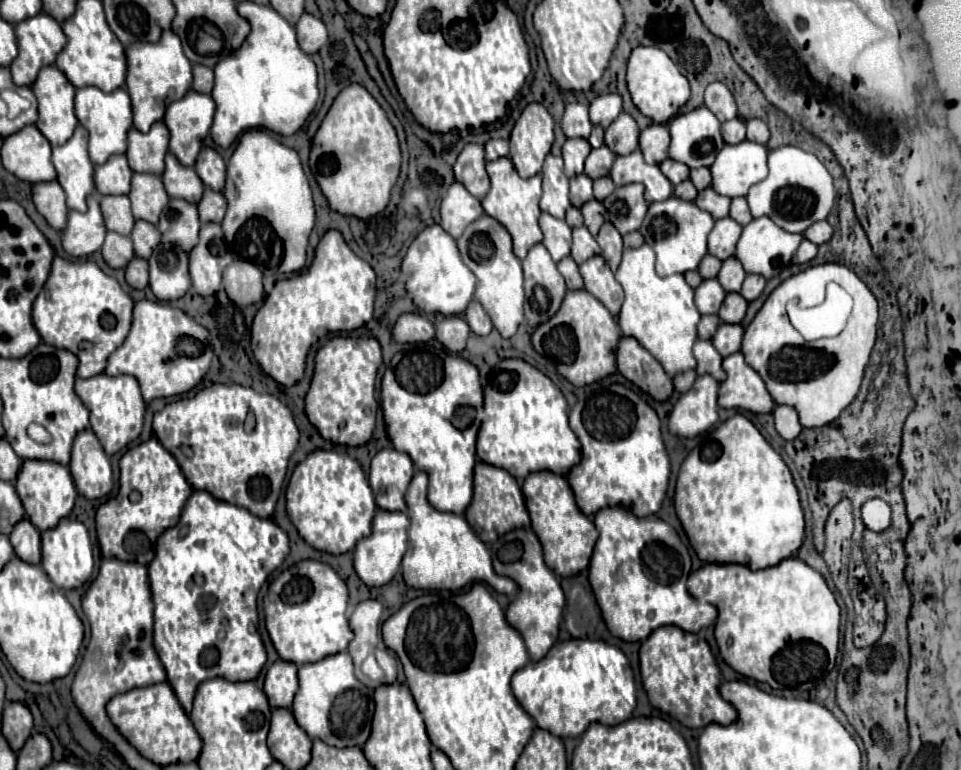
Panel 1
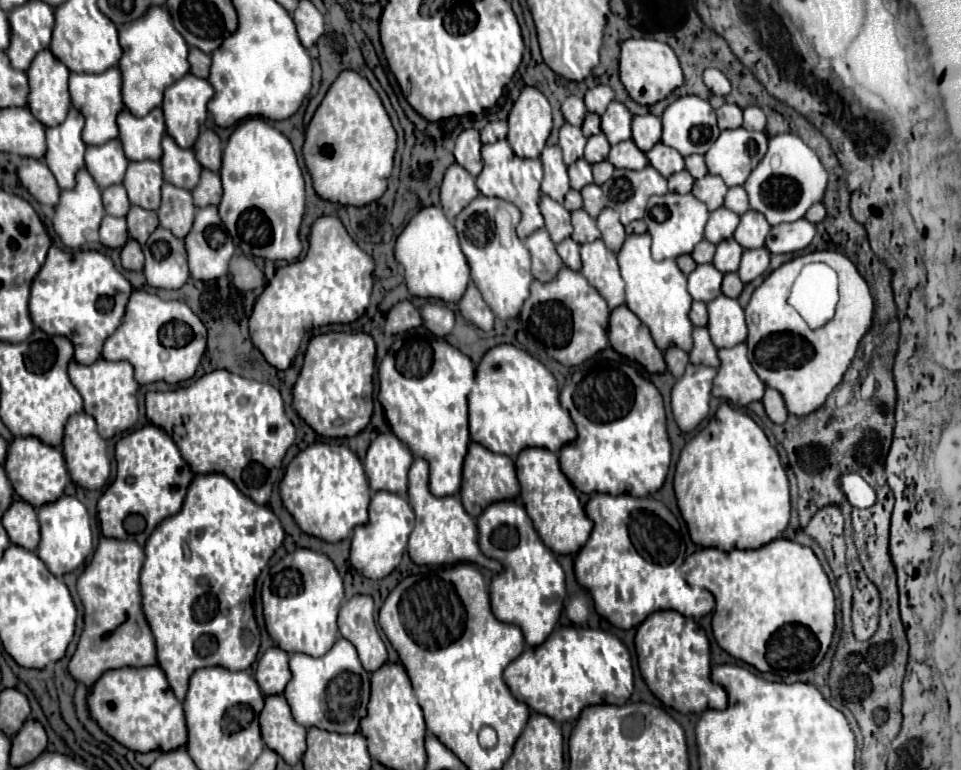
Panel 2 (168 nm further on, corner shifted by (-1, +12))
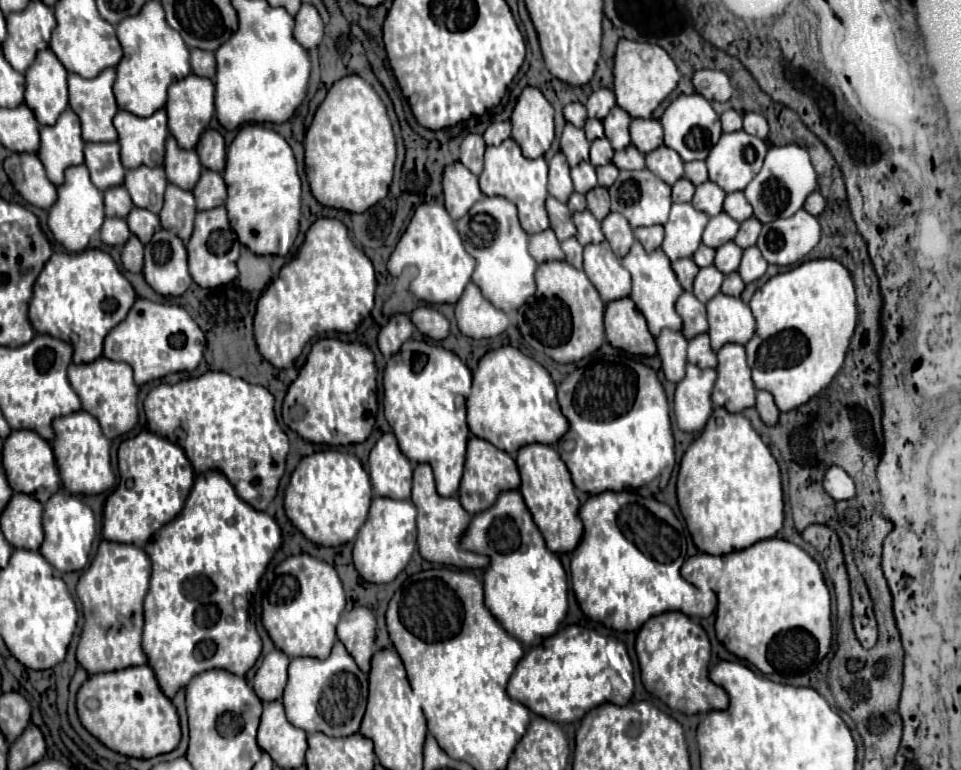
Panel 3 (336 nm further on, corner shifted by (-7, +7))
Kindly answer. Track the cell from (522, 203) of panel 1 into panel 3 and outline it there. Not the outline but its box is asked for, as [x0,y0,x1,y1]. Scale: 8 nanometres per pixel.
[480,139,550,235]

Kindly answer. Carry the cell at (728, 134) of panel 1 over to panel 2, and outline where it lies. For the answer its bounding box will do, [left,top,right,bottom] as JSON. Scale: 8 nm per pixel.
[716,104,742,130]

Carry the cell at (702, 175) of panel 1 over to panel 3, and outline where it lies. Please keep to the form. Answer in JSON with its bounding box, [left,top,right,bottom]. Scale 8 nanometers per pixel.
[684,161,708,185]

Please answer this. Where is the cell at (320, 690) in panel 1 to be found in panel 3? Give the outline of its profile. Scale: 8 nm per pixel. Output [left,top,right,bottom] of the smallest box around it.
[284,641,368,737]

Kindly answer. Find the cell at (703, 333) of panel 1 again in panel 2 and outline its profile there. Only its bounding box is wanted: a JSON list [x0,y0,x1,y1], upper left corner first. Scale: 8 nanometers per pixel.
[690,302,708,326]

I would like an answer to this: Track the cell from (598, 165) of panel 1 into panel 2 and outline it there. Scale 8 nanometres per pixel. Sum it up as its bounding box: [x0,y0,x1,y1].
[584,134,610,164]

